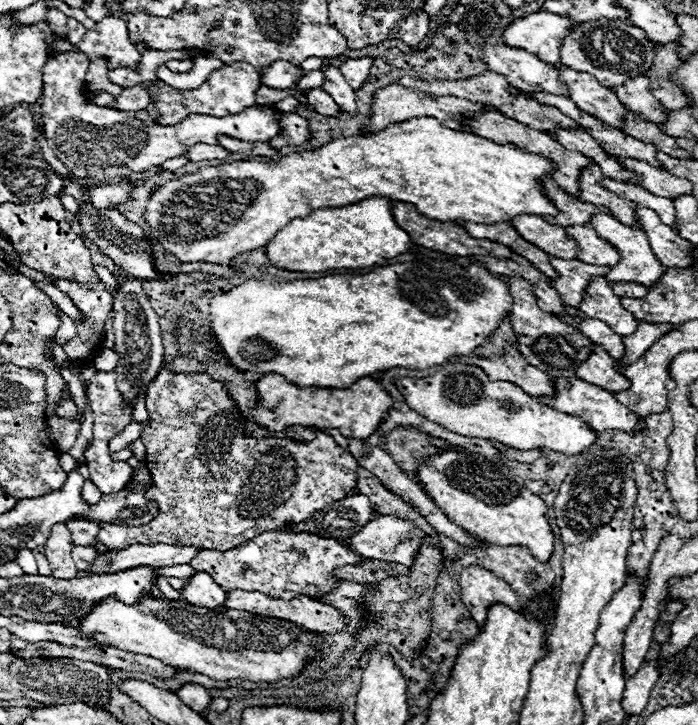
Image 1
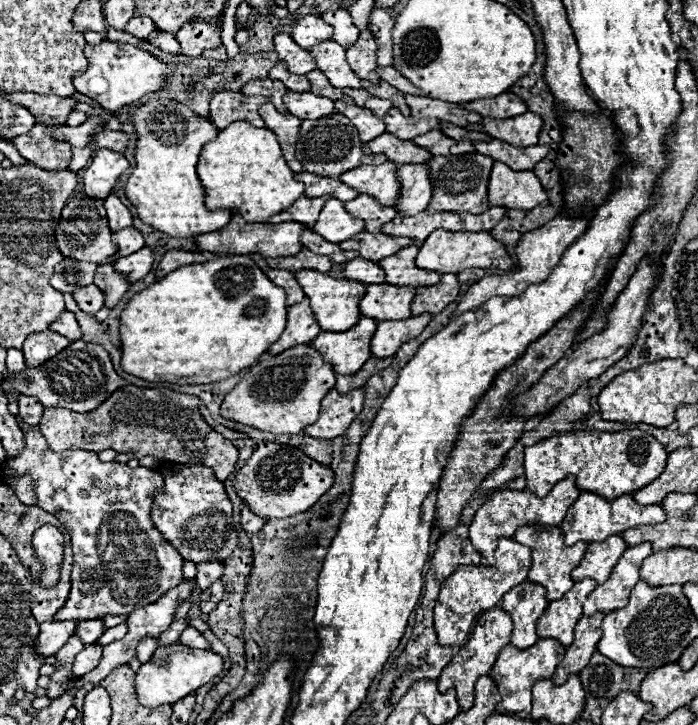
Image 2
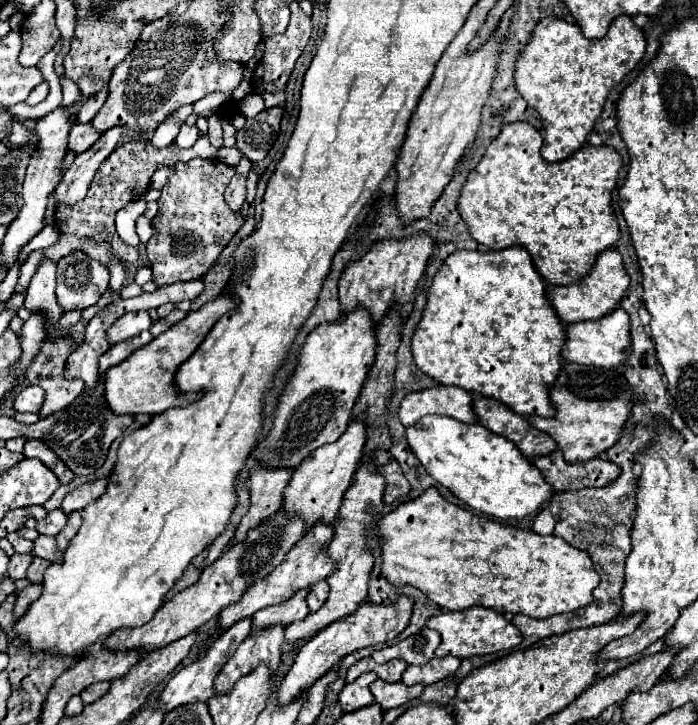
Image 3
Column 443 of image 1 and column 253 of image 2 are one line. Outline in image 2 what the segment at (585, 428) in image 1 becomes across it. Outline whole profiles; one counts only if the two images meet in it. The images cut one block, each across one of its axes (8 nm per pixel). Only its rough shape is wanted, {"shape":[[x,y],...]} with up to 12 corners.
{"shape":[[312,344],[266,358],[220,414],[272,434],[320,416],[336,372]]}

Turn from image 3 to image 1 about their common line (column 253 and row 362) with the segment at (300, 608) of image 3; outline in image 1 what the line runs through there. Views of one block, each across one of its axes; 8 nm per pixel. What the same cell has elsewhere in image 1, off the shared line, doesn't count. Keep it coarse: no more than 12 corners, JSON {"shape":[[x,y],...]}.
{"shape":[[638,324],[632,336],[624,336],[626,358],[616,366],[632,364],[674,324]]}

